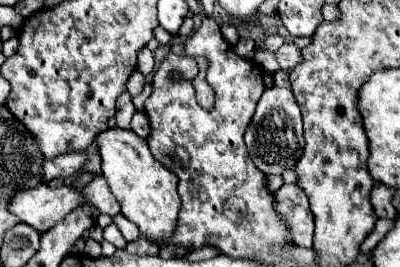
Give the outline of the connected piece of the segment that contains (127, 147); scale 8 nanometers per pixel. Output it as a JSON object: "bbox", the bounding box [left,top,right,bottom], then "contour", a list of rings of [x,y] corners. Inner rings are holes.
{"bbox":[98,130,182,242],"contour":[[[104,130],[98,134],[98,148],[102,156],[102,172],[122,206],[122,214],[140,228],[142,238],[150,242],[170,240],[178,228],[178,212],[182,206],[178,196],[178,176],[154,160],[148,142],[132,130]]]}

